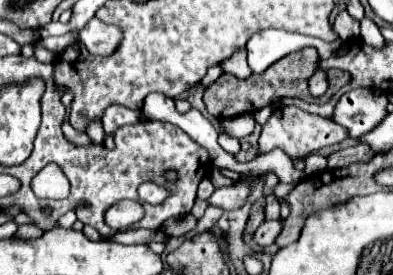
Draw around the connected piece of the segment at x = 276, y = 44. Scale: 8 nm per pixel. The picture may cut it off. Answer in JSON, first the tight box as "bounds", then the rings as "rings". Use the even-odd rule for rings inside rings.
{"bounds":[246,29,348,73],"rings":[[[266,29],[266,31],[252,35],[250,41],[246,43],[248,65],[254,73],[262,73],[264,69],[268,69],[272,63],[276,63],[284,55],[304,49],[304,47],[315,47],[321,58],[324,59],[330,55],[348,53],[346,43],[340,39],[332,41],[332,45],[330,45],[328,41],[322,41],[322,39],[312,39],[306,35],[288,33],[288,31],[280,31],[280,29]]]}

